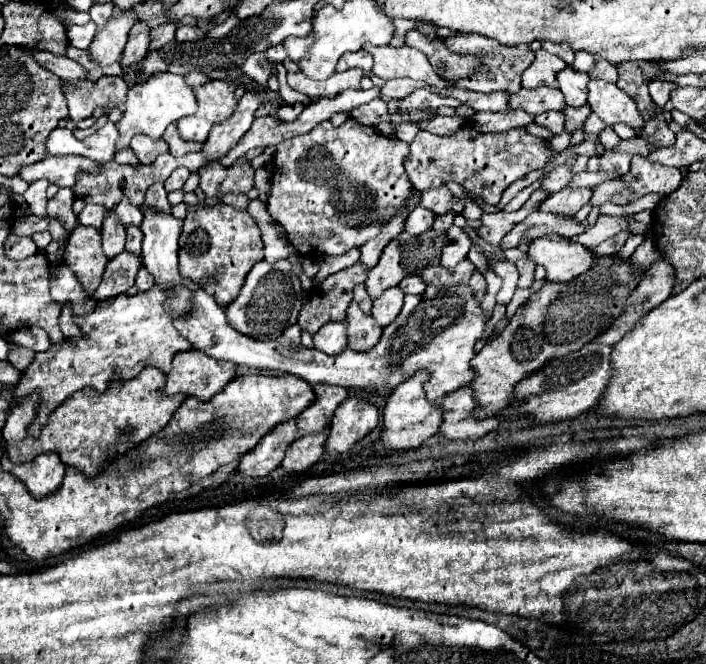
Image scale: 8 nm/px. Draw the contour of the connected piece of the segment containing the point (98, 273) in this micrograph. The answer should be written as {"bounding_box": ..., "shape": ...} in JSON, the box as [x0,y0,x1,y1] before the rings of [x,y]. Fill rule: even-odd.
{"bounding_box":[64,226,108,294],"shape":[[[76,226],[64,250],[64,264],[78,276],[84,290],[94,294],[108,264],[108,258],[102,252],[100,232],[92,226]]]}

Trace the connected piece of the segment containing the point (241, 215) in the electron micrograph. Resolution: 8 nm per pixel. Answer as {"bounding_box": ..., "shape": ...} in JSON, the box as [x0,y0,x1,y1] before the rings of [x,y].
{"bounding_box":[180,202,264,306],"shape":[[[222,202],[216,206],[188,210],[180,234],[180,276],[192,282],[200,282],[202,278],[216,278],[212,290],[206,292],[212,294],[218,304],[226,306],[238,296],[246,274],[262,258],[264,248],[260,230],[246,210],[238,210]]]}

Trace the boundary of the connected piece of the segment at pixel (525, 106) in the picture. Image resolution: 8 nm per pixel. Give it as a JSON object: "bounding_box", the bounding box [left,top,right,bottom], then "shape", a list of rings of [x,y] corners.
{"bounding_box":[510,88,566,116],"shape":[[[534,88],[530,92],[518,92],[510,94],[510,110],[526,110],[534,116],[546,112],[546,110],[562,110],[566,106],[564,96],[560,90],[550,88]]]}

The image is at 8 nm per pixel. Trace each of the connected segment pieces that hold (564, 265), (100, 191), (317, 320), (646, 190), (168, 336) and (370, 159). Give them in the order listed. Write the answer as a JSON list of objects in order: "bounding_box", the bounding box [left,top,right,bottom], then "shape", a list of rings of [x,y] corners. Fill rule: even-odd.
[{"bounding_box":[528,234,596,282],"shape":[[[548,234],[544,238],[532,240],[528,246],[528,258],[546,268],[546,280],[568,282],[594,266],[596,254],[564,236]]]},{"bounding_box":[72,154,208,208],"shape":[[[162,154],[162,156],[156,158],[154,164],[138,164],[138,168],[122,166],[122,164],[116,164],[116,162],[106,162],[106,164],[102,164],[104,166],[102,174],[98,174],[98,176],[82,174],[72,190],[74,190],[76,196],[82,196],[82,198],[86,198],[88,202],[94,202],[94,204],[102,204],[106,208],[114,208],[122,196],[128,196],[134,206],[142,206],[148,186],[152,186],[154,182],[164,182],[180,166],[186,166],[190,172],[198,172],[206,162],[208,160],[202,154],[186,154],[182,158]]]},{"bounding_box":[298,262,370,334],"shape":[[[356,262],[354,266],[328,276],[320,286],[316,286],[298,316],[298,326],[302,332],[316,334],[324,322],[344,320],[346,308],[352,300],[352,290],[356,284],[366,280],[368,272],[370,268]]]},{"bounding_box":[624,156,682,196],"shape":[[[634,156],[632,168],[624,176],[624,180],[630,182],[630,188],[640,196],[650,194],[650,192],[668,196],[680,186],[682,174],[678,168],[670,168],[670,166],[664,166],[658,162],[650,162],[644,156]]]},{"bounding_box":[14,284,196,436],"shape":[[[156,284],[148,292],[138,292],[136,296],[122,294],[102,300],[86,318],[76,316],[76,324],[88,334],[88,338],[76,338],[72,344],[62,342],[46,352],[38,352],[14,390],[14,400],[20,400],[34,390],[40,394],[42,402],[38,406],[38,416],[30,426],[32,436],[38,436],[38,430],[48,422],[50,414],[74,392],[82,388],[96,388],[98,392],[104,392],[114,372],[120,372],[122,380],[128,380],[138,376],[138,372],[150,364],[168,374],[174,354],[192,348],[190,342],[178,334],[174,322],[186,320],[194,294],[196,292],[188,286],[172,286],[162,290]]]},{"bounding_box":[268,118,412,256],"shape":[[[348,118],[342,126],[334,128],[330,120],[318,124],[314,130],[310,130],[308,134],[300,134],[300,136],[294,136],[290,140],[282,140],[282,144],[276,146],[276,154],[274,154],[274,170],[272,170],[272,190],[270,190],[270,196],[268,196],[268,214],[286,230],[288,234],[288,242],[296,248],[296,252],[300,254],[316,254],[316,256],[338,256],[338,254],[344,254],[348,252],[350,248],[356,248],[356,246],[362,246],[366,240],[374,238],[378,234],[378,228],[390,220],[394,214],[396,214],[396,208],[400,208],[406,198],[410,196],[410,190],[412,190],[412,184],[406,176],[406,170],[404,170],[404,160],[408,156],[408,144],[398,140],[398,138],[384,138],[382,134],[378,134],[378,130],[374,126],[364,126],[364,124],[358,124],[356,120]]]}]

